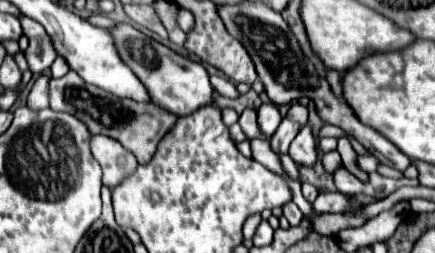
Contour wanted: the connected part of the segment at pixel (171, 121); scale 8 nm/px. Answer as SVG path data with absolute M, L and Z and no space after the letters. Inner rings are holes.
M69 72L63 78L51 78L49 82L51 108L59 112L69 112L79 118L91 134L105 134L119 140L127 150L131 150L139 162L149 162L157 152L159 140L175 126L177 116L161 110L153 102L137 102L131 98L117 98L97 86L91 86L79 78L79 74Z

